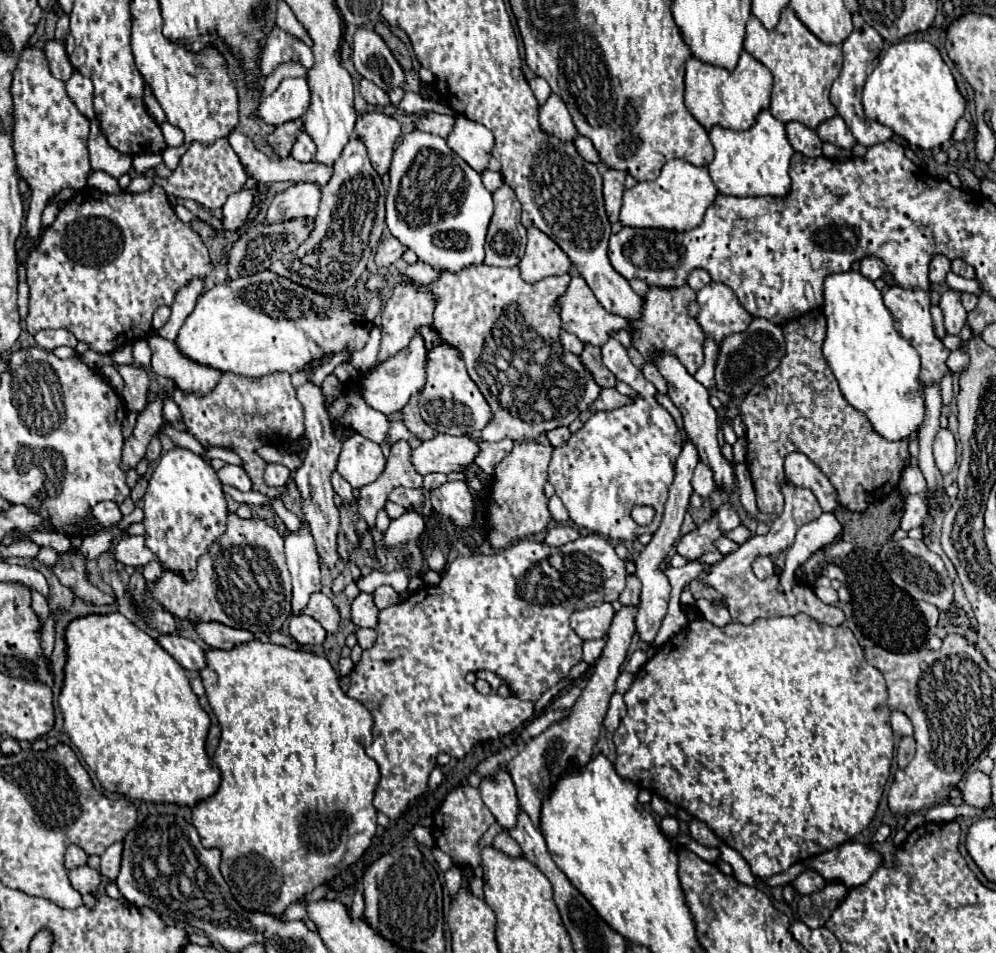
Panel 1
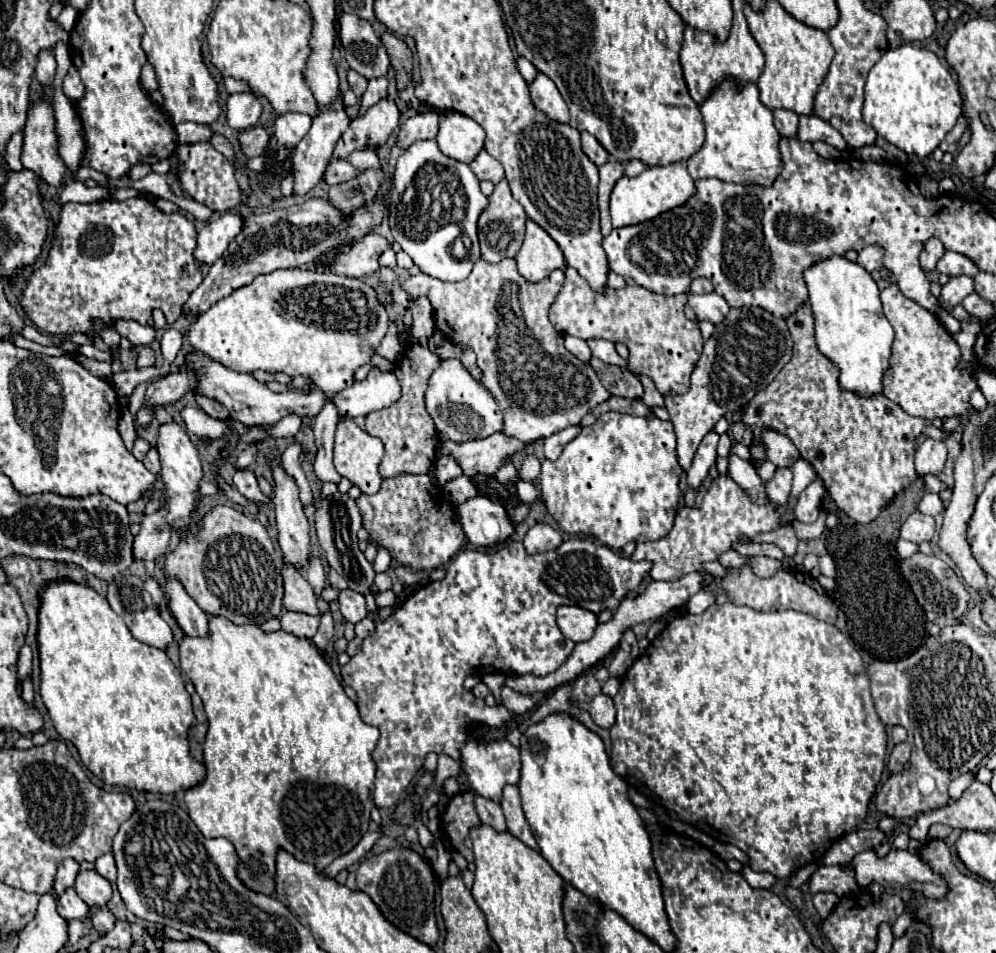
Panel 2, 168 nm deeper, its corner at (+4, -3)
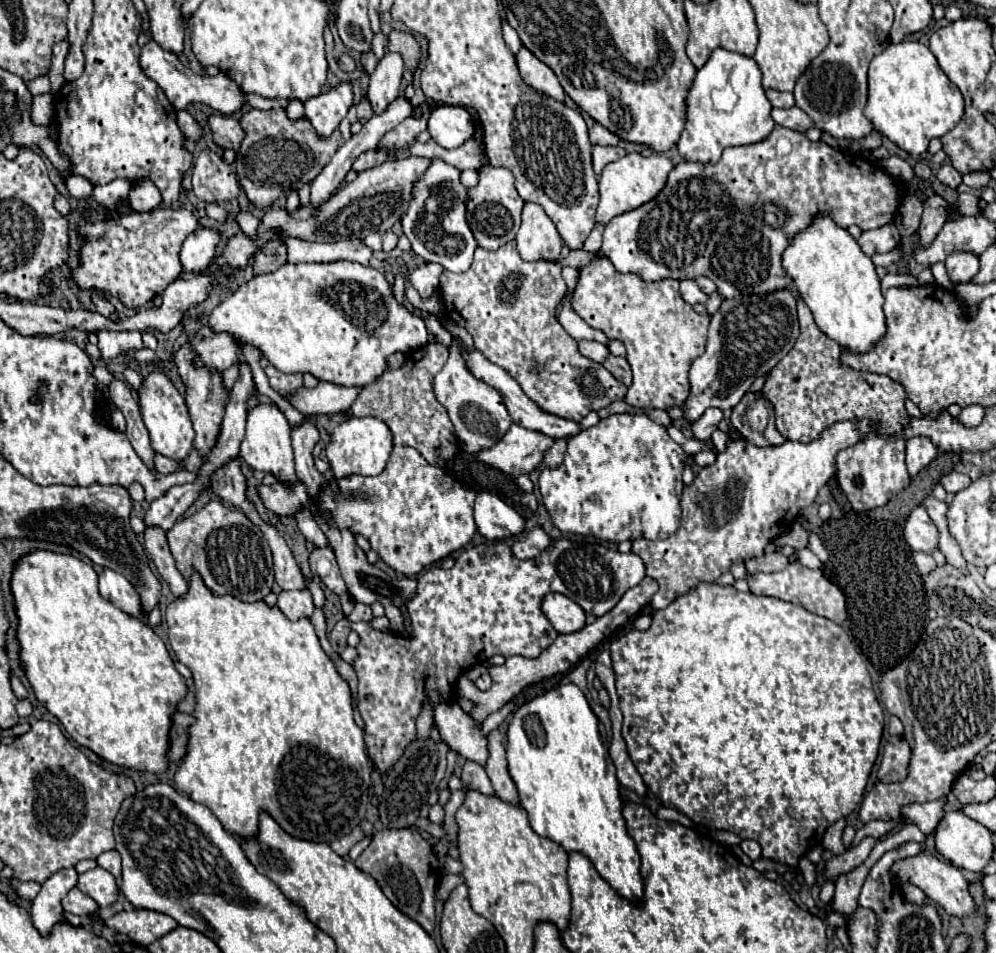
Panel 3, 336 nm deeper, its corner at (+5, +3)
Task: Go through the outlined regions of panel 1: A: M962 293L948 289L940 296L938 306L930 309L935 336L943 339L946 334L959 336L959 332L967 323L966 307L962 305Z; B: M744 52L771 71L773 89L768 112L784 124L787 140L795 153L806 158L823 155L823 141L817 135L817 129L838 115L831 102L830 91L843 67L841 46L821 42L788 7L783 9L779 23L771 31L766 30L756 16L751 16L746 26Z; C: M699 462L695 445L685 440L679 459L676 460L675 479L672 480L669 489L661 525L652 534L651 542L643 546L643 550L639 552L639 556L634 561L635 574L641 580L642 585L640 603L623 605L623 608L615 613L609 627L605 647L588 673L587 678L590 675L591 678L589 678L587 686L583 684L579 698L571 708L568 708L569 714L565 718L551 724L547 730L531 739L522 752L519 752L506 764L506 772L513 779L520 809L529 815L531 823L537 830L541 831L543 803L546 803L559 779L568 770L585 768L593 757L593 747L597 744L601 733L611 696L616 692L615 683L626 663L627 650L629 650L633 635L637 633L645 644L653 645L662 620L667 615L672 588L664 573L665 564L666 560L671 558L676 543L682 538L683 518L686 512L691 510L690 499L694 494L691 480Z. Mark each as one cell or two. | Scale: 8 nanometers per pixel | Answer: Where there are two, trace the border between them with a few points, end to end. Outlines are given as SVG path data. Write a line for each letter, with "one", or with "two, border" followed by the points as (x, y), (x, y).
A: two, border (938, 306), (943, 317), (943, 330), (946, 333)
B: two, border (784, 125), (788, 121), (798, 121), (816, 131)
C: two, border (638, 604), (635, 616), (636, 632)

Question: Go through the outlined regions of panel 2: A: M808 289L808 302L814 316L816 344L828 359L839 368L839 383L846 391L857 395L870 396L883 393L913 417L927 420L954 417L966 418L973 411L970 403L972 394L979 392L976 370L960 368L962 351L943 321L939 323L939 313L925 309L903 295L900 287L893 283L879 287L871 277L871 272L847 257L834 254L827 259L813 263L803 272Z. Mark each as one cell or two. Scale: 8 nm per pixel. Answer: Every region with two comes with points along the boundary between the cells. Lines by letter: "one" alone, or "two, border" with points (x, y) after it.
A: two, border (881, 287), (879, 300), (882, 312), (893, 329), (888, 365), (882, 372), (882, 392)

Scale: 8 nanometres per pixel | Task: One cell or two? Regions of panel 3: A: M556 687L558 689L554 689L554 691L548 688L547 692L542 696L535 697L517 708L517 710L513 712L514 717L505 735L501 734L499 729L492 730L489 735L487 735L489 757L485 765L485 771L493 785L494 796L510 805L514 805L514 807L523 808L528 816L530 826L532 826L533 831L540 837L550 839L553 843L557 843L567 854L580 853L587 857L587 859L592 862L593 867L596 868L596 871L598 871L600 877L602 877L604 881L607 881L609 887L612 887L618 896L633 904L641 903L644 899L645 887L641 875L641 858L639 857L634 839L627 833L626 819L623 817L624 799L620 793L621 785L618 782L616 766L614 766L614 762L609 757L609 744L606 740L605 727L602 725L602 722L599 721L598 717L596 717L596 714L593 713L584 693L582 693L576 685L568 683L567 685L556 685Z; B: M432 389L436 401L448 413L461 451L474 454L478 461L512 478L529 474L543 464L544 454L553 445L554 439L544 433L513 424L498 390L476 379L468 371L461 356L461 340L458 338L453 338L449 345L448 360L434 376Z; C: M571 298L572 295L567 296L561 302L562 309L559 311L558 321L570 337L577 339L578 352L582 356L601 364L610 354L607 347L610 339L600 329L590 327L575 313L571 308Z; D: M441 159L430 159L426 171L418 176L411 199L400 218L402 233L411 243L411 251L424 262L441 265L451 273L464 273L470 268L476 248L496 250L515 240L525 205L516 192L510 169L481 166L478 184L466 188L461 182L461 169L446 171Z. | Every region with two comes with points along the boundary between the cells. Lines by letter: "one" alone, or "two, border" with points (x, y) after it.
A: two, border (504, 735), (507, 770), (517, 789), (519, 802), (522, 807)
B: two, border (512, 423), (505, 433), (491, 446), (480, 448), (474, 454)
C: two, border (577, 340), (595, 340), (606, 346)
D: two, border (468, 188), (468, 196), (465, 202), (465, 218), (478, 245)

